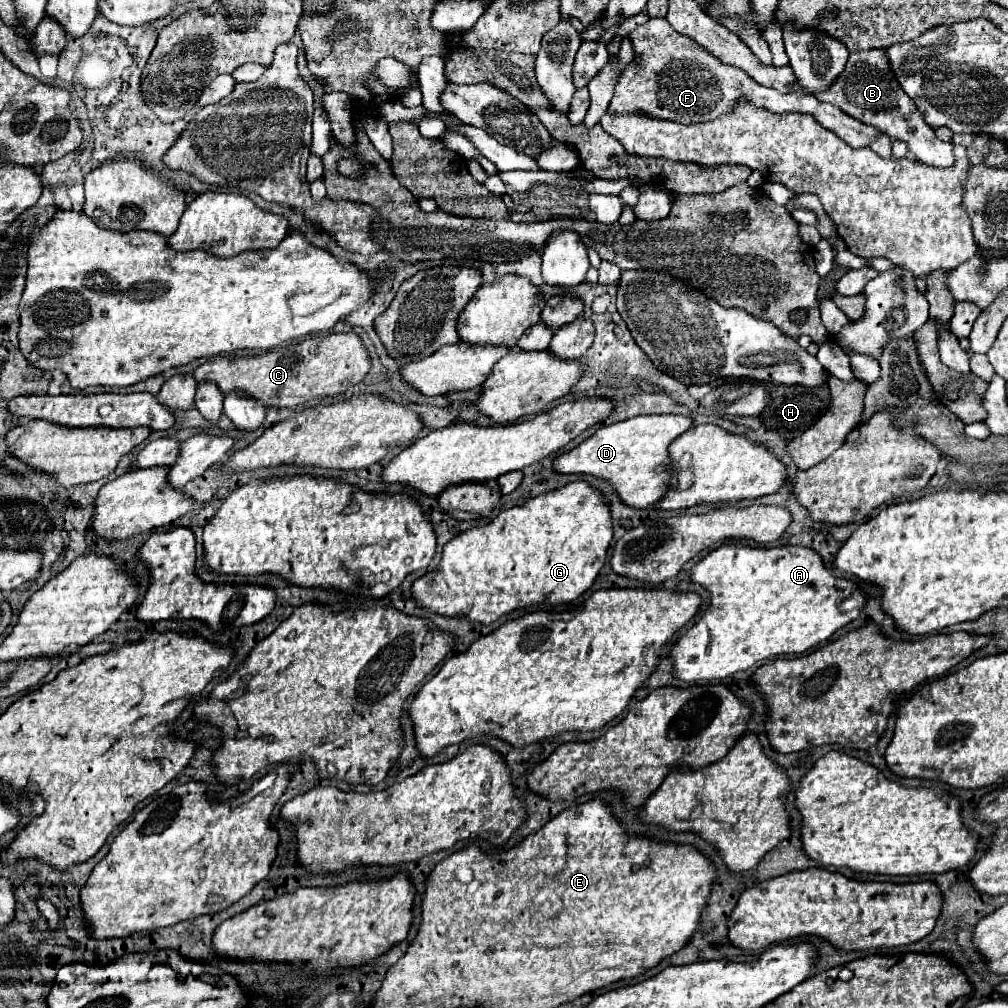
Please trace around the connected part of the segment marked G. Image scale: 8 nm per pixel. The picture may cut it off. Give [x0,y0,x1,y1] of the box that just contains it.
[412,481,614,625]

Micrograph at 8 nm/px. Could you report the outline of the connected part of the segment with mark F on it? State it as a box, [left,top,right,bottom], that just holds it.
[608,19,880,147]

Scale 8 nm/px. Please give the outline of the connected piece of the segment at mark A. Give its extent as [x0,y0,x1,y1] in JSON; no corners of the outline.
[672,543,866,683]

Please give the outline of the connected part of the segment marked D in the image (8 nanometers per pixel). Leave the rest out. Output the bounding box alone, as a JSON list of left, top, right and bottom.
[554,415,692,509]

